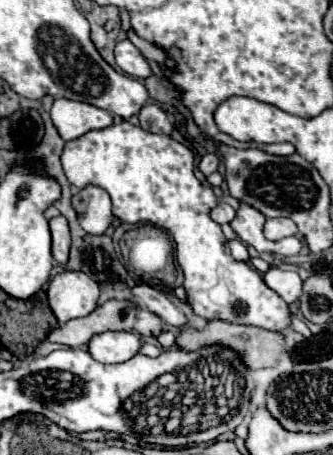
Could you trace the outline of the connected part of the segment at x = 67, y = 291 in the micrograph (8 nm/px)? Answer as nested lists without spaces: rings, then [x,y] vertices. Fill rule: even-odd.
[[[63,271],[51,279],[47,297],[59,325],[65,325],[75,317],[89,315],[97,307],[99,285],[83,271]]]

